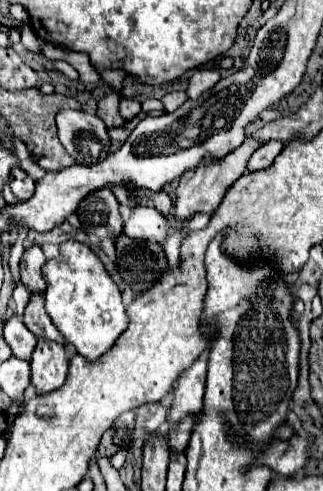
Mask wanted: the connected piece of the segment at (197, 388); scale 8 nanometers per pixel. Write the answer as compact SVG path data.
M201 355L175 383L175 399L169 407L169 425L179 425L185 417L199 415L203 409L203 389L205 389L207 361Z

